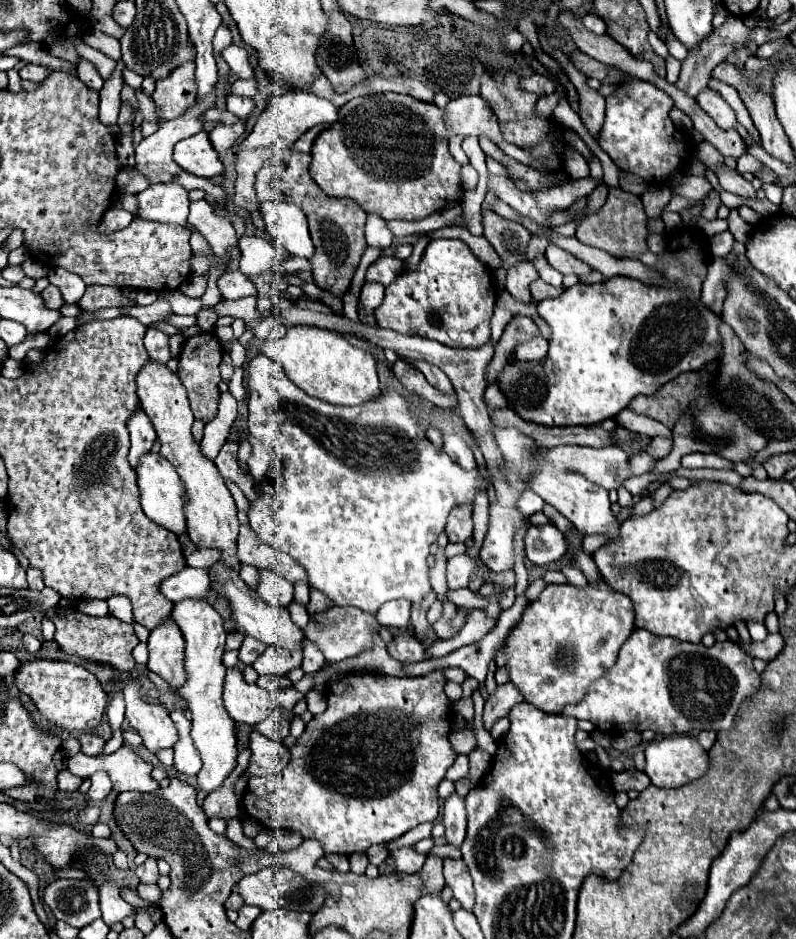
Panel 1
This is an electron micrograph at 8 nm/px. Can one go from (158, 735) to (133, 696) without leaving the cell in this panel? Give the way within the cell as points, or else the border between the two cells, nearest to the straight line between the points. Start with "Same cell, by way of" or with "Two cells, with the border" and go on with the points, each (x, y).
Same cell, by way of (145, 716)

